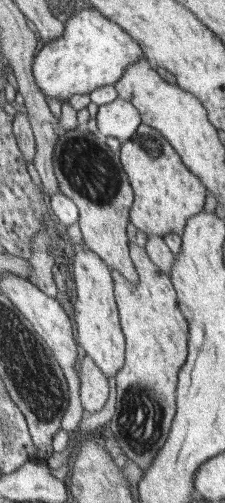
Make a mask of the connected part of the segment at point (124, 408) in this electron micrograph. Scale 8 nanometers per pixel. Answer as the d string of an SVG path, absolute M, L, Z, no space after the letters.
M136 243L129 245L129 256L138 273L136 284L111 269L119 321L125 336L125 363L115 376L118 404L108 426L124 454L146 470L164 446L177 411L178 375L187 359L190 330L179 309L171 278L148 258L147 250Z

